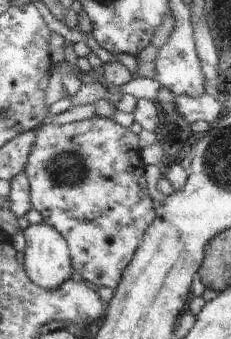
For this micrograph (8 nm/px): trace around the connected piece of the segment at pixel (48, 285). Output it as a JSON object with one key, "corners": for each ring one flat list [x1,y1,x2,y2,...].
{"corners":[[44,223,30,225,25,231,26,249,24,250,24,267,27,276,45,290,58,290,64,282,71,280,74,267,70,255,70,245,61,233]]}

